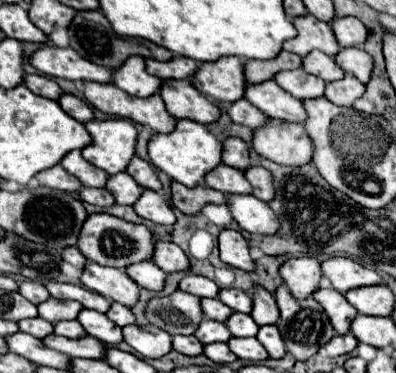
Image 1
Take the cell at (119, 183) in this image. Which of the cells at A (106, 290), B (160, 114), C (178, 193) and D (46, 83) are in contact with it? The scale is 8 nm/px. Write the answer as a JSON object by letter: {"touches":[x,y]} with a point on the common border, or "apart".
{"A":"apart","B":"apart","C":"apart","D":"apart"}

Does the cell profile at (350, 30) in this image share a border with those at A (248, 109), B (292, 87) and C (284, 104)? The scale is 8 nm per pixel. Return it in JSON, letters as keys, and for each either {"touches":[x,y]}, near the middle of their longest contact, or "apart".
{"A":"apart","B":"apart","C":"apart"}

